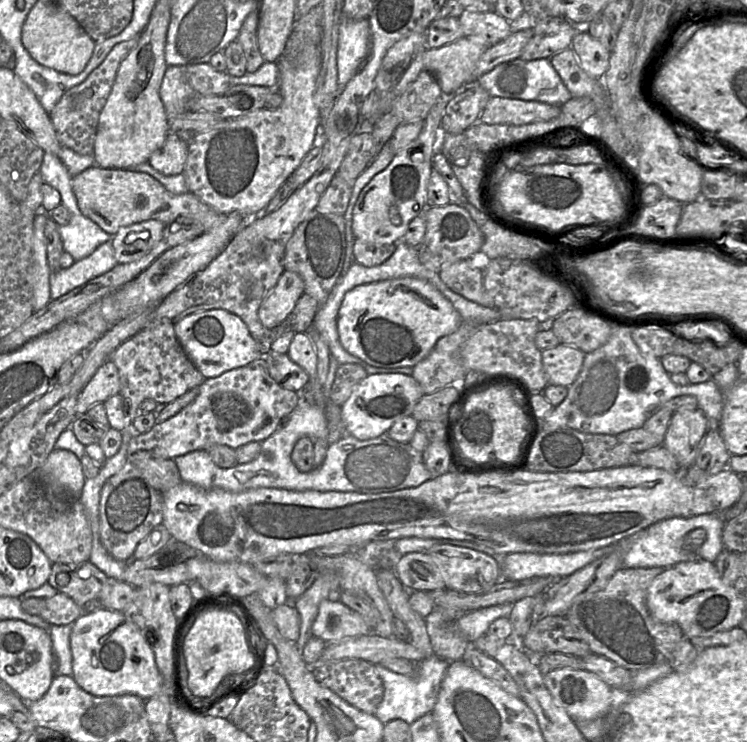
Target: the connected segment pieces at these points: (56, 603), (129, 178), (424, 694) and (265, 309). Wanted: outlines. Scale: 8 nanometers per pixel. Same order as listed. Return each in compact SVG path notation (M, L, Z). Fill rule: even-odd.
M57 593L43 600L39 616L51 626L73 624L83 614L83 609L69 596Z
M91 166L73 176L71 184L83 215L113 237L120 228L132 224L155 219L168 226L180 217L199 222L205 232L223 223L228 216L218 213L189 191L173 194L151 175L135 170Z
M434 654L419 663L417 676L415 677L398 674L380 664L376 664L375 669L382 680L384 695L374 715L383 724L391 720L400 719L410 725L427 713L431 713L437 701L441 682L449 663L449 661Z
M285 270L259 308L258 316L263 326L274 328L280 325L291 314L304 291L301 276Z

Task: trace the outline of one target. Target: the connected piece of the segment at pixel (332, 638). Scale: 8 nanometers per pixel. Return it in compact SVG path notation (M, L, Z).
M325 599L319 605L312 625L312 636L334 643L343 639L370 634L362 616L338 599Z

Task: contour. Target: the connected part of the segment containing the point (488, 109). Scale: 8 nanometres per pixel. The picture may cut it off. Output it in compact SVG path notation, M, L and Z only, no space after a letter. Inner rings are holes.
M491 97L480 115L480 120L488 125L507 124L521 126L552 120L558 117L560 113L560 105Z

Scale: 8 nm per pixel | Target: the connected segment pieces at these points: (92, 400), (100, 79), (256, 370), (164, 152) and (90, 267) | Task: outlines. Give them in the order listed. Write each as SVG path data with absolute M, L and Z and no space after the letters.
M112 360L104 363L82 389L76 404L77 415L85 414L97 403L104 403L108 398L119 394L120 378L116 365Z
M138 37L116 44L104 61L80 84L66 90L49 117L62 147L80 155L93 155L98 120L112 90L120 63L137 45Z
M264 357L248 365L206 379L189 405L148 432L135 433L128 446L127 463L147 458L171 459L213 445L237 449L251 442L262 442L281 425L281 420L296 408L300 394L281 387L269 374Z
M169 132L164 144L149 159L150 165L164 175L183 173L188 156L189 142L174 132Z
M112 240L100 245L91 255L76 261L70 268L51 271L51 299L57 299L90 280L109 272L117 264Z

